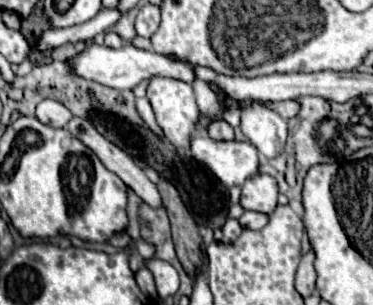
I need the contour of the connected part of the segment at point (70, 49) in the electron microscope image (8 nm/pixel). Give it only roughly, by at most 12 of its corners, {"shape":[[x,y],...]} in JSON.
{"shape":[[84,42],[64,44],[52,50],[54,60],[66,60],[84,50]]}

